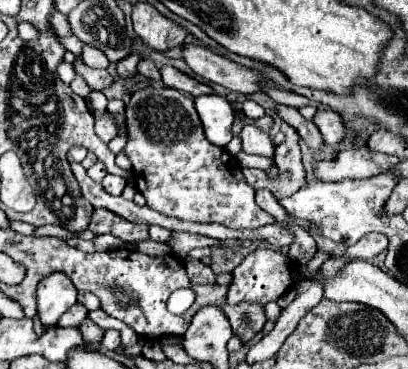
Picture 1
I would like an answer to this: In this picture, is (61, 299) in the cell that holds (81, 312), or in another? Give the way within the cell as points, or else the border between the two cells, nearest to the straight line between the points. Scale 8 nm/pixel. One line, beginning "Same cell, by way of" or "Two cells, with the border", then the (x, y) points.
Two cells, with the border (57, 325), (59, 319), (72, 306), (74, 306), (74, 304), (77, 303)

